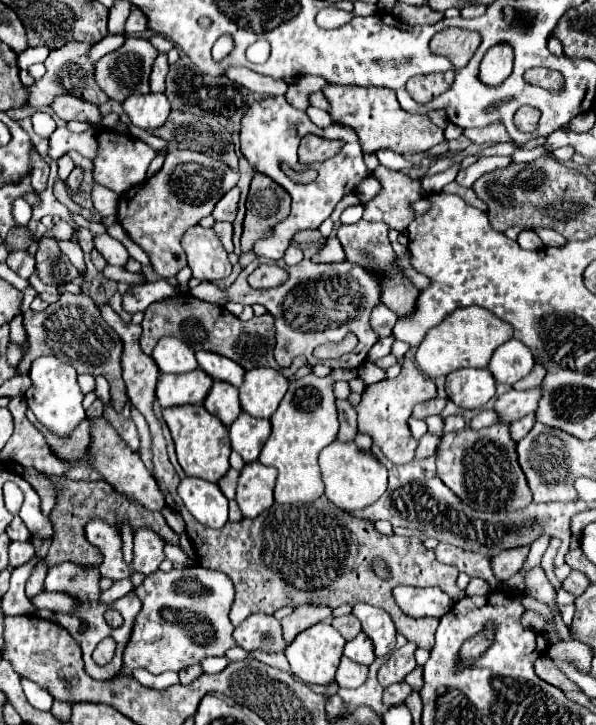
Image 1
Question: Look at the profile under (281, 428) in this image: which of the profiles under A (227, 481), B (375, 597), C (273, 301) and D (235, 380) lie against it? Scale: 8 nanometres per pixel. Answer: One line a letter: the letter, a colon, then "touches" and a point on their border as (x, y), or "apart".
A: apart
B: touches (298, 503)
C: touches (344, 368)
D: apart

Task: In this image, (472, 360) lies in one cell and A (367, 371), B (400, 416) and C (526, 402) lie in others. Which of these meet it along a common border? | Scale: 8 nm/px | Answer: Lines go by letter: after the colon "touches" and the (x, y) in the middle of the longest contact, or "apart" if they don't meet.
A: apart
B: touches (421, 369)
C: apart

